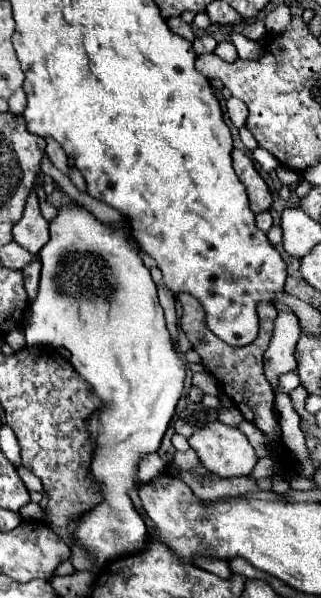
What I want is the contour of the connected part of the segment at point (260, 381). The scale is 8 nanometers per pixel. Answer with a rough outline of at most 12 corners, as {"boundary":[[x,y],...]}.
{"boundary":[[178,293],[182,331],[246,421],[280,439],[264,375],[272,303],[258,305],[258,339],[230,347],[204,325],[204,309]]}

